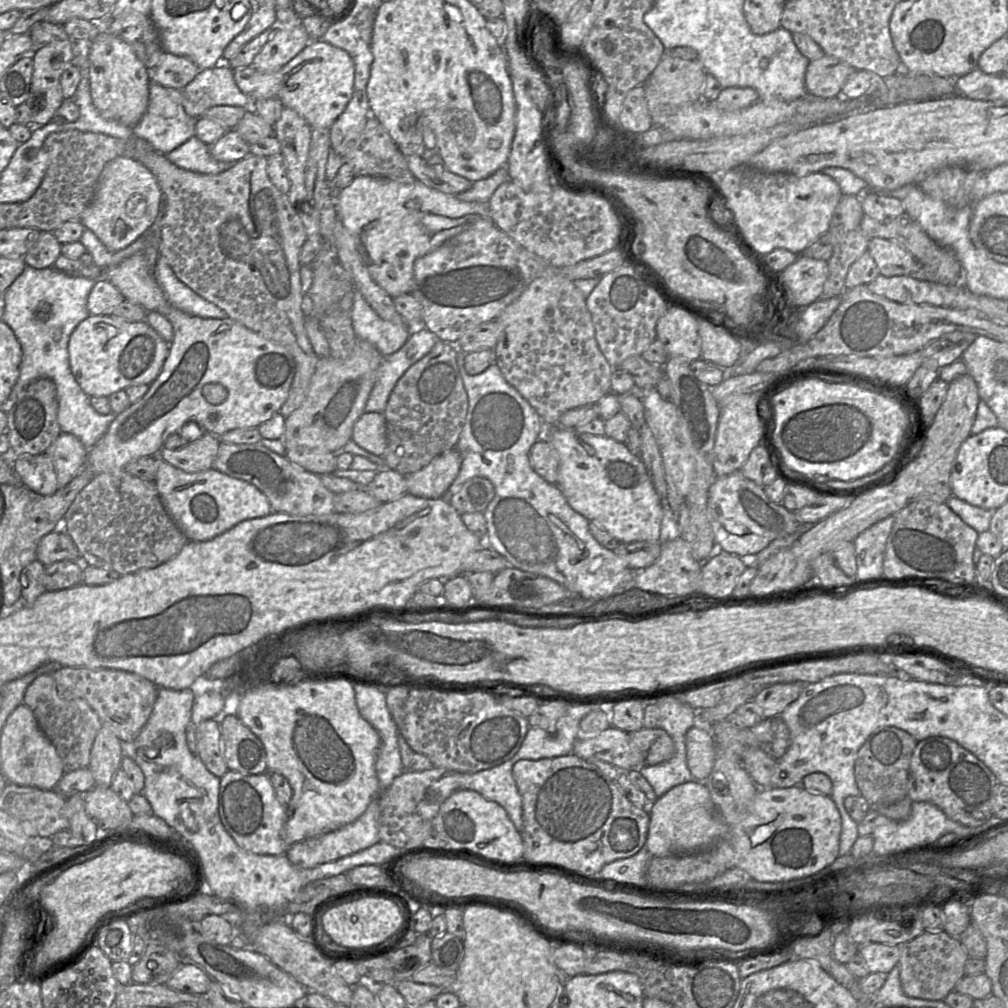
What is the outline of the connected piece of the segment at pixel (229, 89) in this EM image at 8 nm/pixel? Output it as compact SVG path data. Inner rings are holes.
M226 62L213 68L200 70L182 92L195 93L200 90L209 95L211 107L229 105L245 107L248 111L253 111L253 101L238 88L233 69Z

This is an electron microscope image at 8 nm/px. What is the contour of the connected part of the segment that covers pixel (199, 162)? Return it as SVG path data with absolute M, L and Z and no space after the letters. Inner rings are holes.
M195 135L167 153L166 157L179 168L211 175L228 170L237 163L215 160L210 153L210 146L203 143Z

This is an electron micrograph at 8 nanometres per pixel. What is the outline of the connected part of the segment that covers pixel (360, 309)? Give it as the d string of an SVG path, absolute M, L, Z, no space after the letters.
M355 291L351 309L352 327L357 339L371 343L383 356L398 351L411 335L406 324L384 320Z

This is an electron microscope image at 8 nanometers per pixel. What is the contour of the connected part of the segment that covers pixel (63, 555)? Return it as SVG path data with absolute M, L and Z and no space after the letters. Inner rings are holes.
M53 530L43 536L38 543L36 555L45 566L60 560L81 561L76 544L64 530Z

